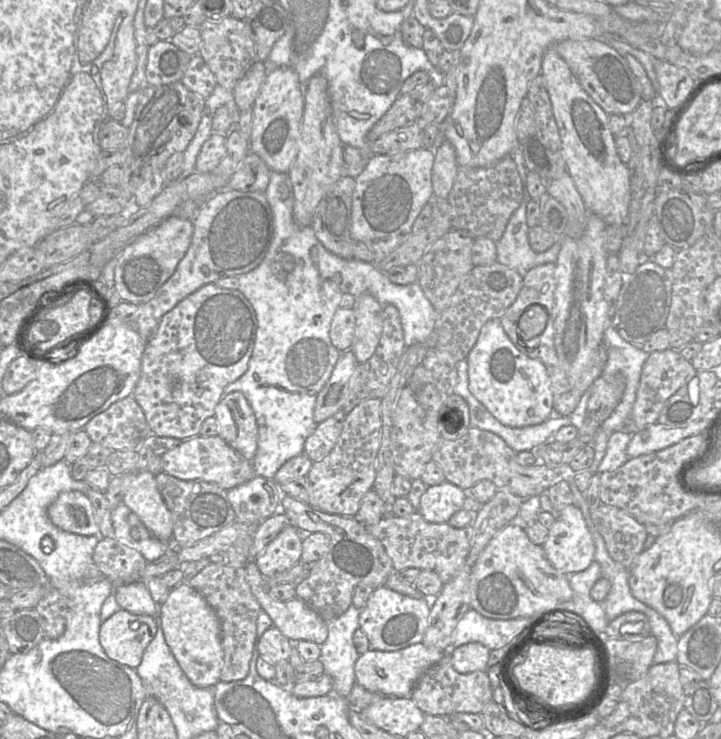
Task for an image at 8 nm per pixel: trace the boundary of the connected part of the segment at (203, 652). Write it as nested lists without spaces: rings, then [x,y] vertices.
[[[178,584],[169,590],[163,603],[158,606],[165,641],[169,646],[177,663],[189,678],[199,688],[213,688],[220,681],[223,667],[223,647],[220,621],[205,598],[188,584]]]

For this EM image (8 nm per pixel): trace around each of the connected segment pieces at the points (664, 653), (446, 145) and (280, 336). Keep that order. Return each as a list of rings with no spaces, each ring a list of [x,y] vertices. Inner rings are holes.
[[[647,608],[651,609],[651,612],[644,614],[648,617],[652,635],[657,640],[657,649],[653,658],[653,664],[674,662],[678,652],[678,637],[673,634],[663,616],[653,608]]]
[[[444,139],[441,145],[434,150],[432,168],[432,187],[434,196],[448,199],[454,180],[458,172],[456,151],[450,141]]]
[[[272,171],[264,191],[274,220],[274,235],[263,261],[253,270],[238,276],[238,290],[251,303],[257,319],[256,338],[247,371],[236,381],[228,384],[222,397],[240,391],[248,400],[258,427],[258,446],[251,460],[257,476],[274,478],[278,469],[289,459],[303,453],[305,440],[316,428],[314,406],[318,393],[331,376],[341,352],[332,344],[329,336],[332,318],[346,293],[354,297],[368,293],[381,305],[392,304],[400,314],[406,346],[432,341],[439,312],[425,296],[417,282],[399,285],[391,282],[375,263],[344,259],[328,251],[315,236],[311,226],[301,227],[294,220],[294,193],[289,174]],[[285,183],[289,196],[282,200],[279,187]]]

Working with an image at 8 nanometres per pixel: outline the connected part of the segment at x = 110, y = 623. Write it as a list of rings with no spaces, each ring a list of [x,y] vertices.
[[[119,609],[102,622],[99,642],[109,658],[136,669],[156,632],[156,617]]]

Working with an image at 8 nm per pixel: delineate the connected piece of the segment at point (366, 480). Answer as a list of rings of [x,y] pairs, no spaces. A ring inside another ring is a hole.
[[[380,399],[364,400],[346,414],[341,434],[333,449],[321,461],[313,462],[306,475],[310,484],[308,504],[311,507],[329,514],[355,516],[362,498],[373,488],[381,427]]]

